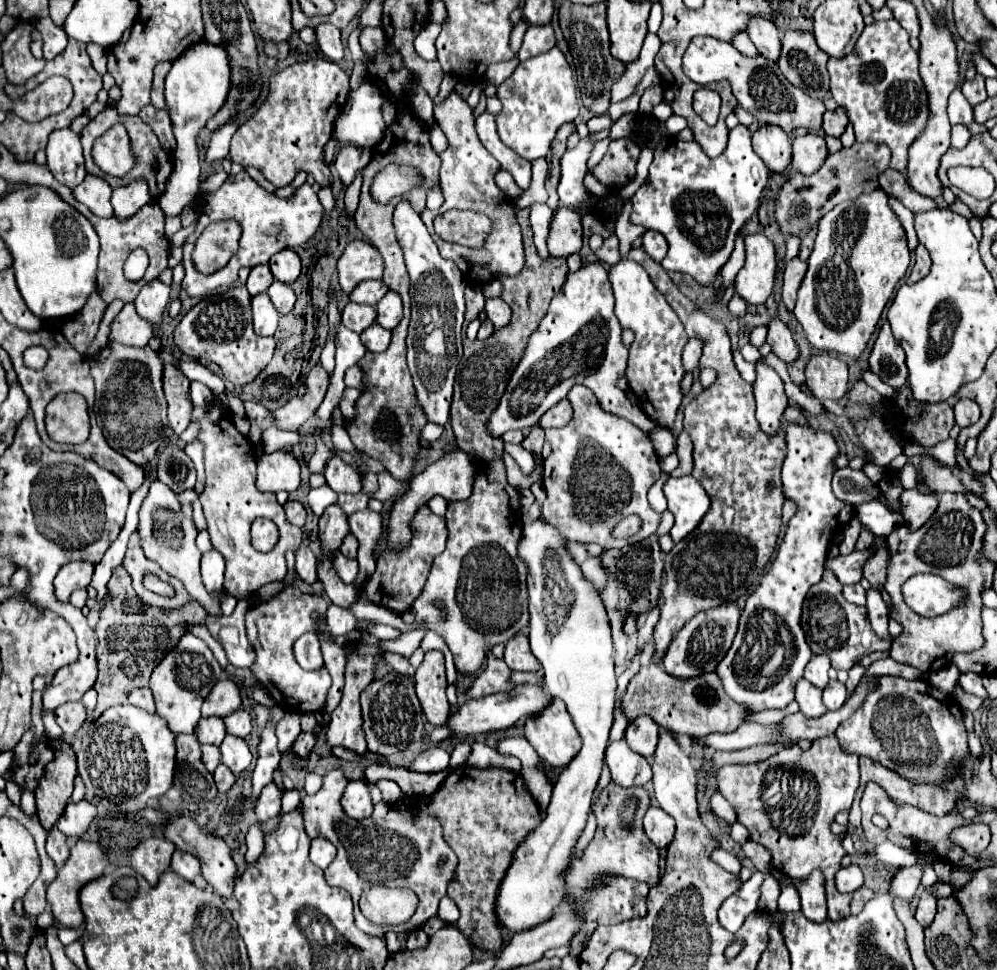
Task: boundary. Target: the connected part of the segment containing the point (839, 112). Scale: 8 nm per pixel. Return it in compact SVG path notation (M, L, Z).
M837 108L833 112L825 112L823 114L823 130L829 136L841 136L845 126L847 126L847 114L843 108Z

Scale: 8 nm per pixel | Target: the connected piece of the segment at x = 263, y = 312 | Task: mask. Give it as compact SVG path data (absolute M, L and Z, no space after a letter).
M267 292L253 296L251 298L251 306L253 306L253 324L255 324L255 332L259 336L273 336L277 322L279 322L279 314L275 312L275 306L271 304L271 298L267 296Z

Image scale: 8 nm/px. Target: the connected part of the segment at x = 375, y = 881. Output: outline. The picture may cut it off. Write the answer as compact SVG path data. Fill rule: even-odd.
M329 770L323 778L323 786L317 794L305 796L301 802L301 812L305 818L305 830L309 838L323 836L335 848L337 856L325 870L325 878L331 886L345 888L355 902L355 924L359 930L371 936L383 936L389 930L395 932L411 932L419 930L429 918L437 914L439 898L447 894L447 884L455 876L457 856L445 844L441 834L441 824L433 816L419 814L415 808L407 816L393 810L393 806L379 806L379 814L369 816L367 820L351 820L339 800L343 796L343 788L347 786L347 778L343 770ZM445 858L445 864L441 860ZM371 886L387 886L387 888L411 888L419 896L419 912L415 912L413 922L399 926L375 926L371 924L357 906L359 894Z

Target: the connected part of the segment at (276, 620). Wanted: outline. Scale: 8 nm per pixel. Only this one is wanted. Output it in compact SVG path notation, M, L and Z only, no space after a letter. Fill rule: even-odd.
M287 586L269 602L251 606L245 616L247 636L255 650L255 664L251 664L249 670L253 672L257 682L269 690L271 698L277 704L281 704L281 706L287 704L285 712L319 712L325 706L325 696L331 686L329 672L325 672L325 670L303 672L303 668L297 664L297 660L293 656L293 644L305 632L325 634L331 642L335 642L335 636L331 636L331 632L327 632L327 620L325 620L329 606L331 604L317 594L301 592L295 586ZM313 612L317 614L317 618L311 616Z

